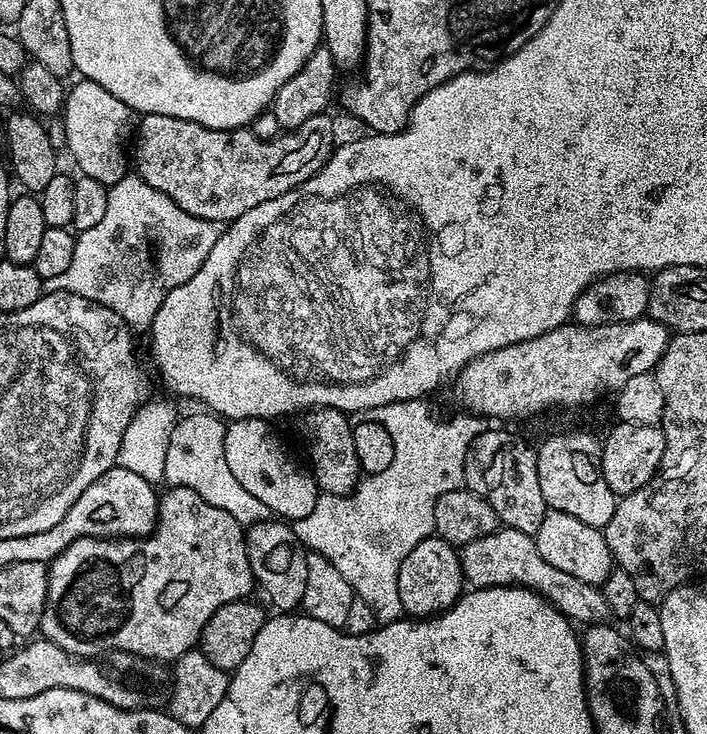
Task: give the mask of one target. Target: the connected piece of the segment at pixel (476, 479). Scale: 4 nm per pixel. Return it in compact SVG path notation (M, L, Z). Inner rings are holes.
M503 427L479 432L470 442L468 453L464 459L464 484L471 492L476 492L490 506L494 506L494 514L499 518L501 525L514 530L522 530L526 535L535 537L538 526L542 526L542 518L546 511L546 505L542 498L542 486L538 483L538 458L537 449L531 448L520 436L512 432L503 432Z

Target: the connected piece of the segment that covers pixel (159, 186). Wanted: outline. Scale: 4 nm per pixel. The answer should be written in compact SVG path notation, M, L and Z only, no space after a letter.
M327 111L320 112L317 116L306 118L306 122L302 122L302 126L285 131L283 134L274 136L270 140L259 141L258 146L252 152L252 161L248 164L248 140L250 141L250 132L247 127L243 128L227 128L226 130L214 130L202 126L198 122L190 122L186 118L174 118L166 114L144 114L139 117L138 127L134 132L134 144L136 140L136 160L134 156L134 168L138 175L143 178L150 186L154 186L154 190L158 190L162 194L166 194L177 204L182 210L186 210L186 214L194 214L203 220L214 220L217 222L231 222L237 220L242 214L246 214L246 210L250 207L250 202L259 202L262 200L271 200L273 196L281 196L290 190L299 188L302 182L306 182L312 175L317 172L322 165L332 157L334 149L337 147L336 128L332 125L332 120L328 117Z

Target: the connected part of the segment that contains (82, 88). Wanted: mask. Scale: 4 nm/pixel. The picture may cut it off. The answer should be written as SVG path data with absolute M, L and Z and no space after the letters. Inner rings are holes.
M77 79L77 84L67 89L66 108L72 111L70 123L70 149L79 171L85 176L102 182L105 186L118 183L129 171L130 160L124 157L124 143L129 143L134 132L134 113L122 98L114 98L110 90L98 86L98 82Z

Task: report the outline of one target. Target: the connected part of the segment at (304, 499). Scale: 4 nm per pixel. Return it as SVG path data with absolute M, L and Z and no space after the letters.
M256 416L231 421L226 427L224 439L226 462L234 478L238 478L242 490L246 490L246 494L254 494L254 498L258 498L258 502L262 502L273 517L288 522L305 520L316 505L316 480L307 467L299 468L288 457L283 442L272 433L270 425L268 420L259 420Z

